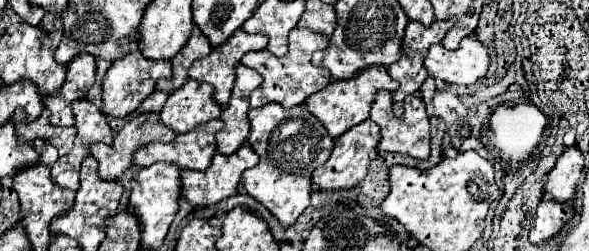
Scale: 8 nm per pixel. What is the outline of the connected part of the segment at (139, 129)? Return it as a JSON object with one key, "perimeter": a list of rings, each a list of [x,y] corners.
{"perimeter":[[[142,113],[126,121],[126,125],[118,131],[112,145],[92,143],[90,153],[100,163],[100,177],[102,179],[118,179],[130,165],[132,155],[138,147],[158,139],[158,141],[172,141],[176,133],[170,127],[164,127],[160,115]]]}

